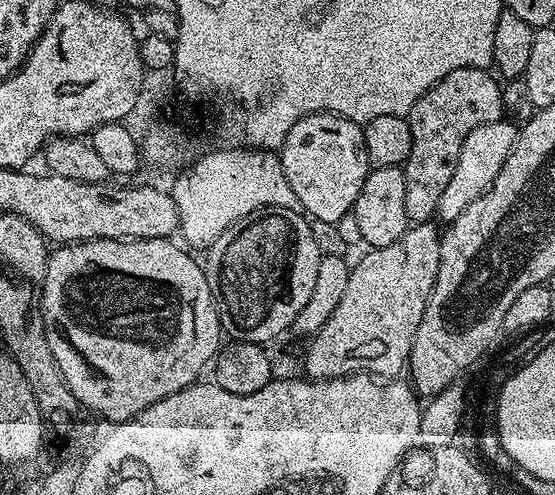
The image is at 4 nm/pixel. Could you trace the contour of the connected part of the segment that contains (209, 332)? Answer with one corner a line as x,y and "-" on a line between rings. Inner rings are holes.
94,238
92,242
72,242
52,249
47,256
47,275
38,297
38,309
44,320
45,339
48,340
49,351
60,370
60,376
71,389
80,407
88,406
108,418
108,423
128,422
135,418
145,408
157,404
157,400
165,400
165,396
173,396
173,392
181,392
186,386
194,386
200,381
203,369
212,365
213,359
221,349
221,327
219,313
209,288
207,271
199,266
186,254
188,251
182,245
174,246
174,241
166,238
133,238
120,240
118,238

